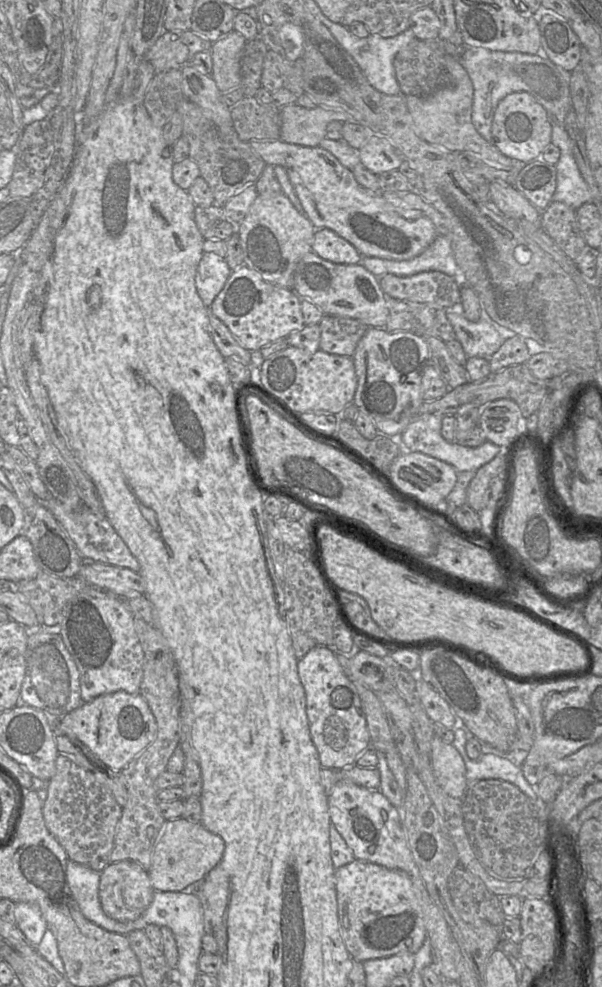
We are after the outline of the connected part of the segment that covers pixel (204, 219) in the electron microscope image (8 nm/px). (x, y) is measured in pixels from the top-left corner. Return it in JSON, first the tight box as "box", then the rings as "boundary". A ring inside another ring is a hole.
{"box":[194,206,237,241],"boundary":[[[196,206],[194,219],[204,239],[226,241],[236,233],[237,226],[227,218],[223,207]]]}

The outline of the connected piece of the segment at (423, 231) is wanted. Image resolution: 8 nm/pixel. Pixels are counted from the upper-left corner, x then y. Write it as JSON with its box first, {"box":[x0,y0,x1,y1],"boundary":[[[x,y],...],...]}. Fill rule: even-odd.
{"box":[248,140,439,260],"boundary":[[[281,140],[248,142],[267,164],[282,166],[305,211],[317,228],[328,228],[350,242],[361,254],[389,260],[410,260],[420,255],[439,235],[428,218],[407,220],[386,202],[380,192],[363,189],[352,170],[321,148],[289,144]]]}

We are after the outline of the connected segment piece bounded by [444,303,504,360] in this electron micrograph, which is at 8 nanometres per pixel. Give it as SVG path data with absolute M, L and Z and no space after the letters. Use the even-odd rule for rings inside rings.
M461 303L444 309L468 358L482 357L489 360L503 344L504 340L491 319L468 320L462 313Z

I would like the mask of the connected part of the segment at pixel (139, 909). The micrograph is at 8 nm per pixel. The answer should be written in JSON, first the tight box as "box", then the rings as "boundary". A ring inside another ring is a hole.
{"box":[99,861,154,922],"boundary":[[[134,861],[111,862],[100,871],[99,899],[102,909],[119,922],[133,921],[141,916],[151,903],[154,891],[148,871]]]}

